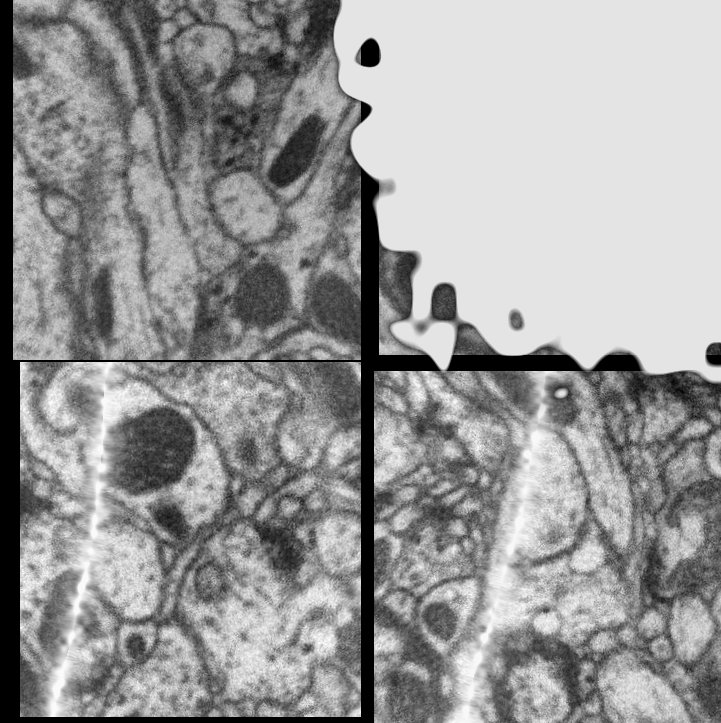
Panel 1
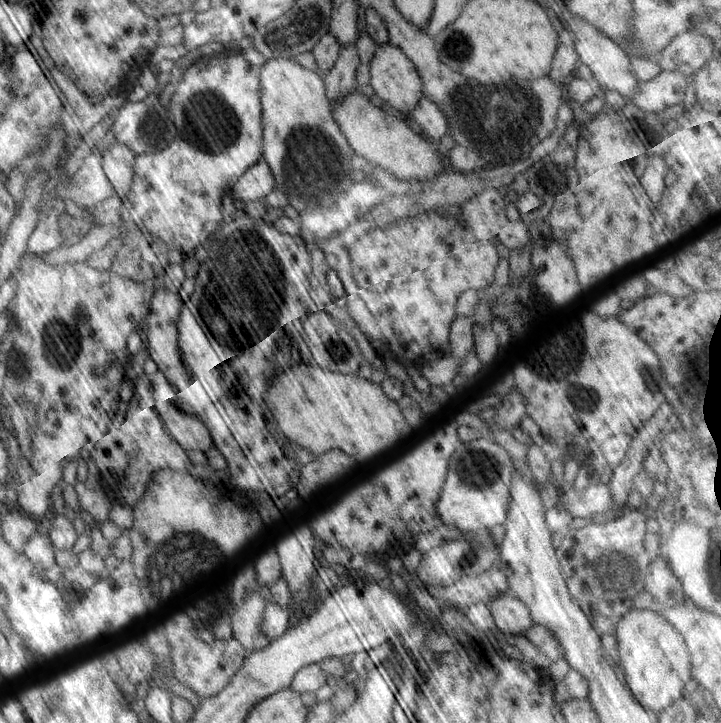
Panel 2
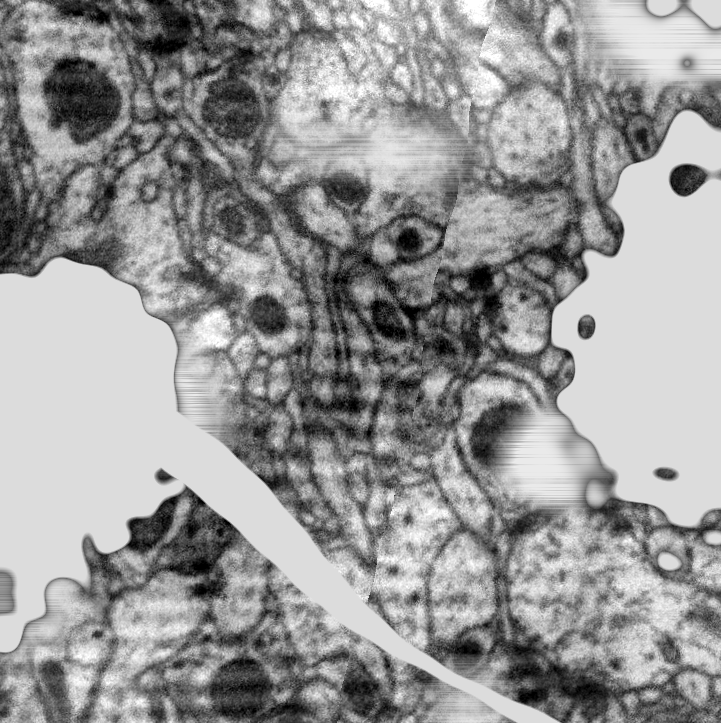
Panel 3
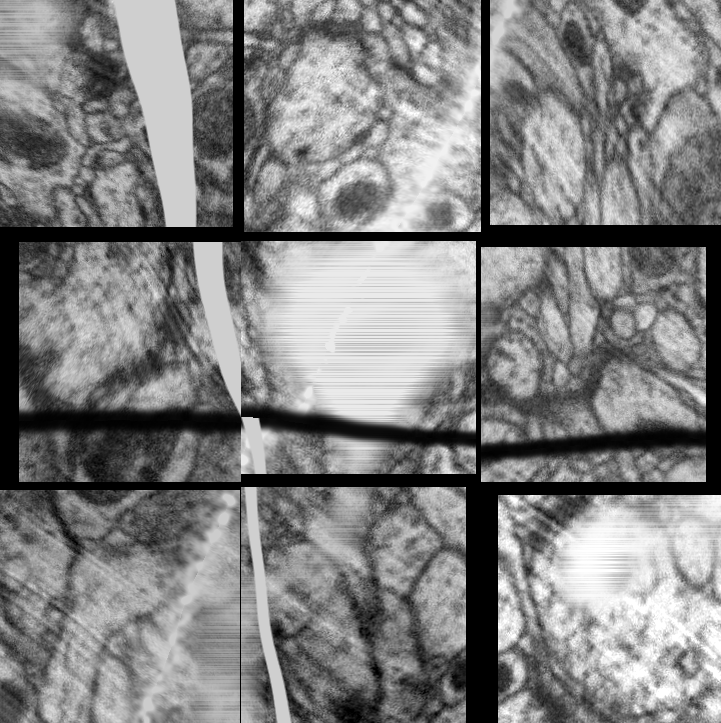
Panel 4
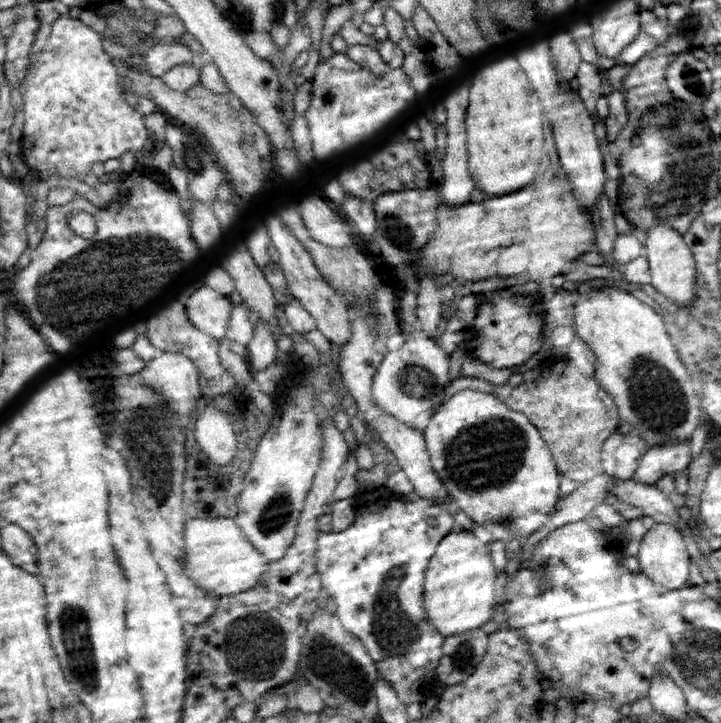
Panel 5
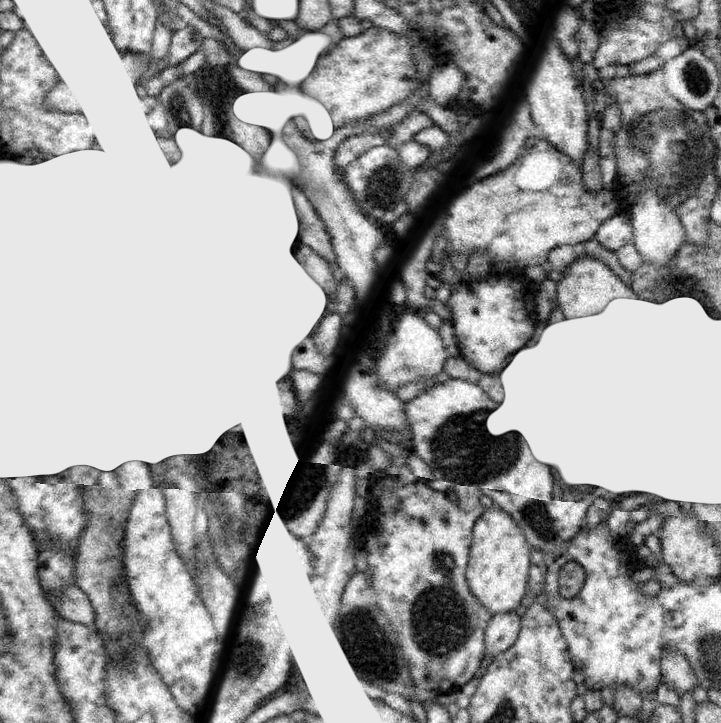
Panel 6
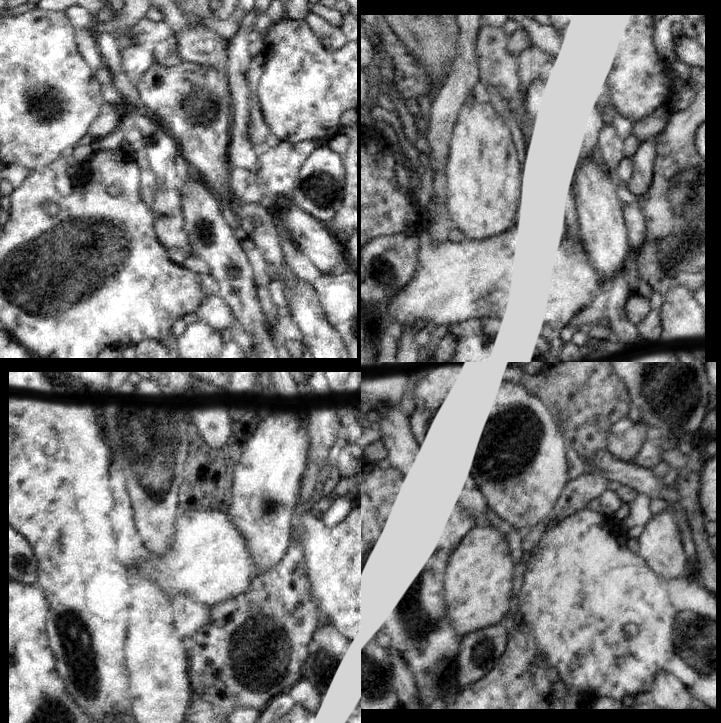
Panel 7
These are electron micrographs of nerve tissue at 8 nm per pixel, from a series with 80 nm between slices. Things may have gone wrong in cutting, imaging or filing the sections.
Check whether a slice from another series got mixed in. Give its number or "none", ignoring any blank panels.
2

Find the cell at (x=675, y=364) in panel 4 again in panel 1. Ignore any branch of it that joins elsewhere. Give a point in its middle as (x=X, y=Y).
(x=691, y=629)

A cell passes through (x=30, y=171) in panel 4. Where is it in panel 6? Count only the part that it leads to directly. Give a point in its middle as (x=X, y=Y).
(x=26, y=77)

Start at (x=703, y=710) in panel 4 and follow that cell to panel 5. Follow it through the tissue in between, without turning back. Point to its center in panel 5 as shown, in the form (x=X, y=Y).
(x=665, y=697)

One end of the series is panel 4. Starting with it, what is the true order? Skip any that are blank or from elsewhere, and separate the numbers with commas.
4, 3, 7, 5, 1, 6

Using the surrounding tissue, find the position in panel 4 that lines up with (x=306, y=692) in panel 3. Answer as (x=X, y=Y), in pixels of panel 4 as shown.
(x=288, y=660)

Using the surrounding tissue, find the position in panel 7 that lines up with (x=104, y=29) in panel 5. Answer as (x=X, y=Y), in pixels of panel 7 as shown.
(x=72, y=12)

